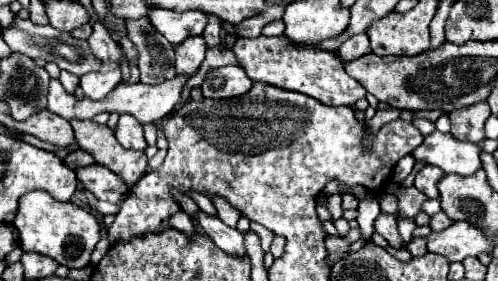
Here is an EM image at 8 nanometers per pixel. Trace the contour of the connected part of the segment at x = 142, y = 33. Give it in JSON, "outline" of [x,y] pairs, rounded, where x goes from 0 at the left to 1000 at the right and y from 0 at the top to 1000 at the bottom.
{"outline":[[[295,60],[255,68],[251,110],[279,189],[283,295],[307,302],[351,274],[351,160],[335,153],[335,139],[303,96]]]}

